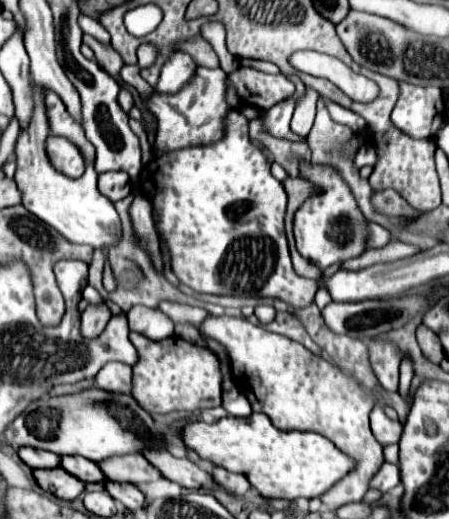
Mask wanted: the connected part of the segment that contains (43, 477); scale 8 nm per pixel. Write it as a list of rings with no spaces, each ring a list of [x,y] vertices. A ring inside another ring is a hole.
[[[62,467],[38,469],[38,471],[34,471],[34,479],[44,491],[50,491],[52,495],[56,495],[58,499],[64,499],[64,501],[74,501],[84,491],[84,483],[80,479],[76,479],[74,475],[66,473]]]

